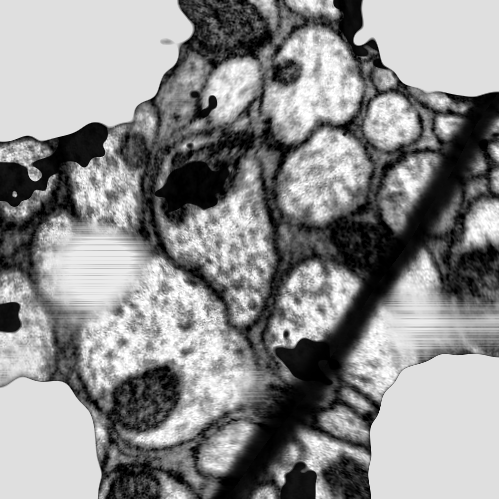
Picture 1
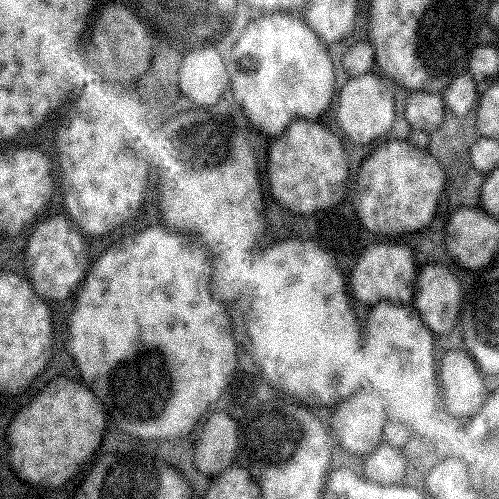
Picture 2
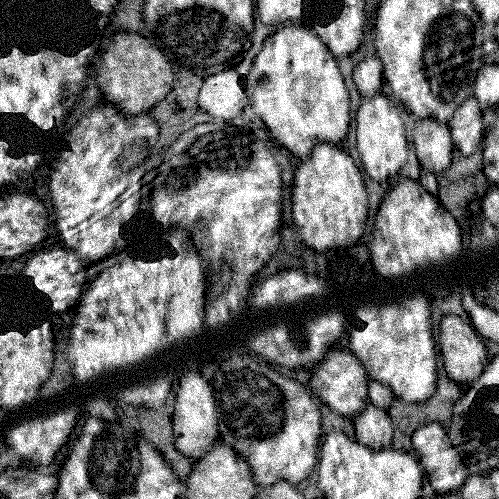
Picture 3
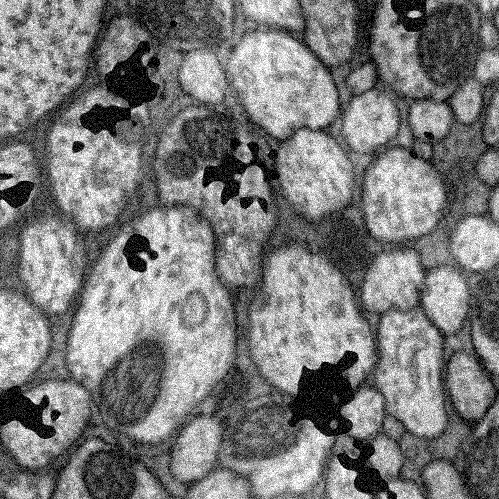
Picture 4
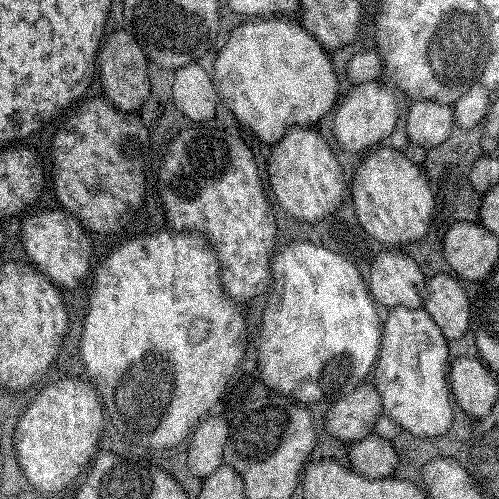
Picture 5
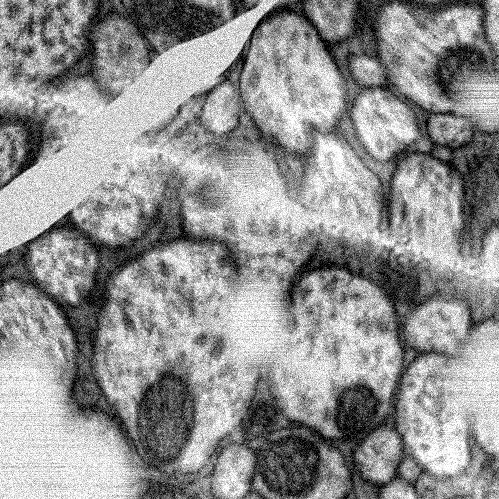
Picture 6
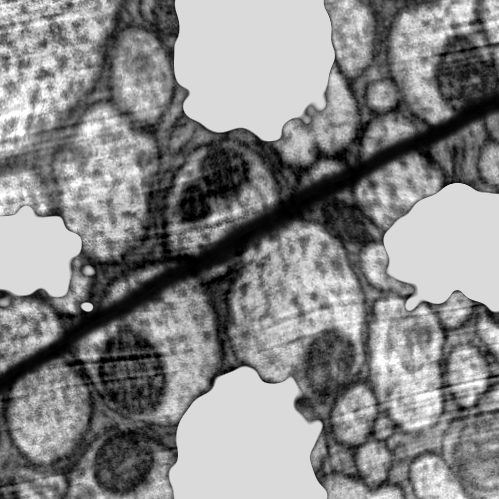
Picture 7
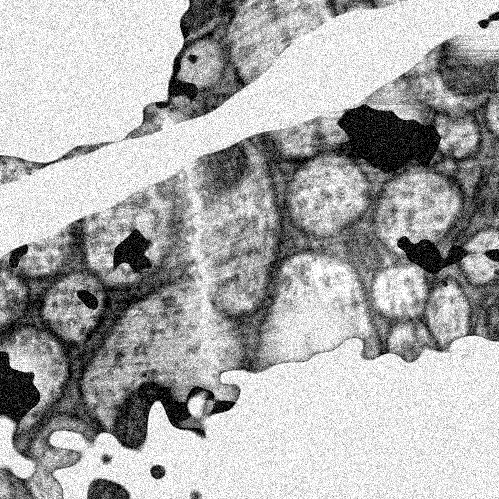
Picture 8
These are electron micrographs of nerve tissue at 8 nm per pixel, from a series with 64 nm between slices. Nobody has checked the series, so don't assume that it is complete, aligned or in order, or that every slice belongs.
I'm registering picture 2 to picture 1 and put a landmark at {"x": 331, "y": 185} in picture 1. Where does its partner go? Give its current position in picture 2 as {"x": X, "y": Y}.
{"x": 313, "y": 178}

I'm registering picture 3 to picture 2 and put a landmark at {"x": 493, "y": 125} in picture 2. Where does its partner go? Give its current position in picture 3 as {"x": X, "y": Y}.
{"x": 498, "y": 166}

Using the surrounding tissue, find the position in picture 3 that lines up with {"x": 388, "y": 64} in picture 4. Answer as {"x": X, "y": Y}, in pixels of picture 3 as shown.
{"x": 394, "y": 67}

